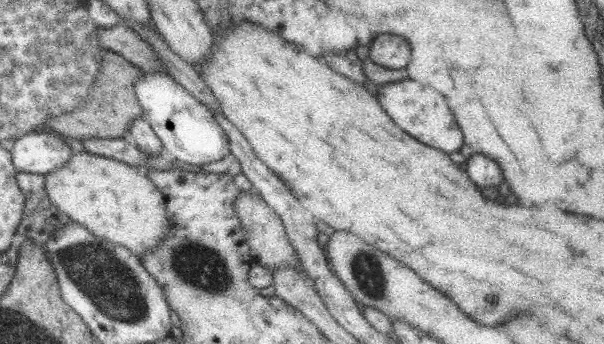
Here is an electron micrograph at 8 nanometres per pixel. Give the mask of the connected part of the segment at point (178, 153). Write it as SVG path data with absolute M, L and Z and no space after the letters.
M144 72L140 80L133 83L134 95L142 108L142 118L148 122L160 139L164 154L186 166L210 164L229 153L227 136L212 117L212 112L192 98L182 86L174 83L167 74Z

